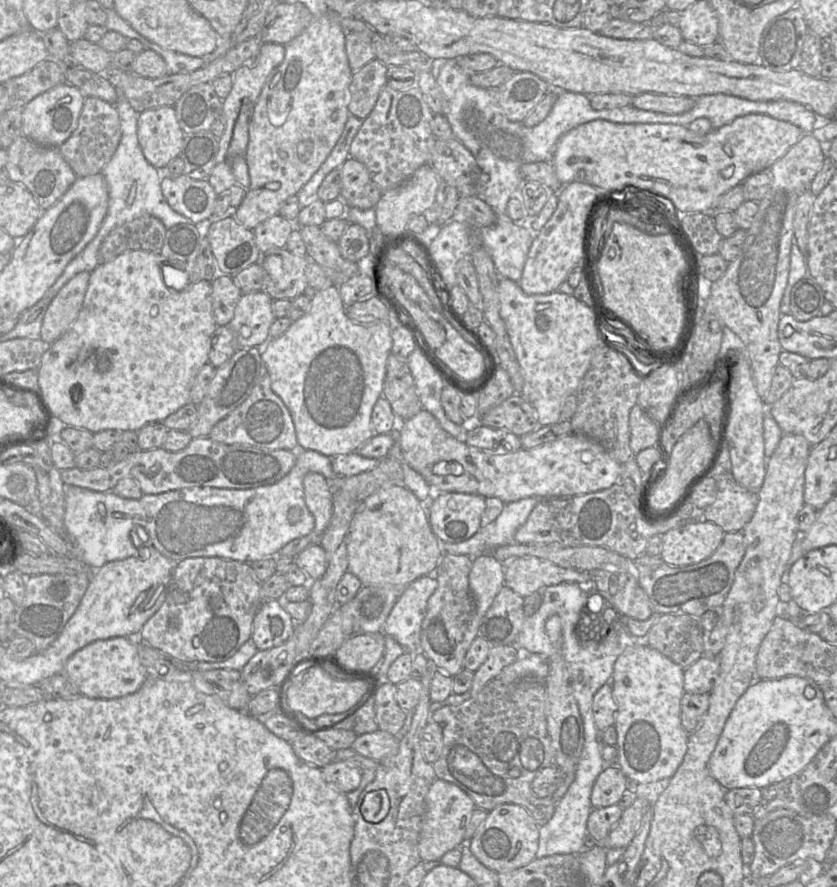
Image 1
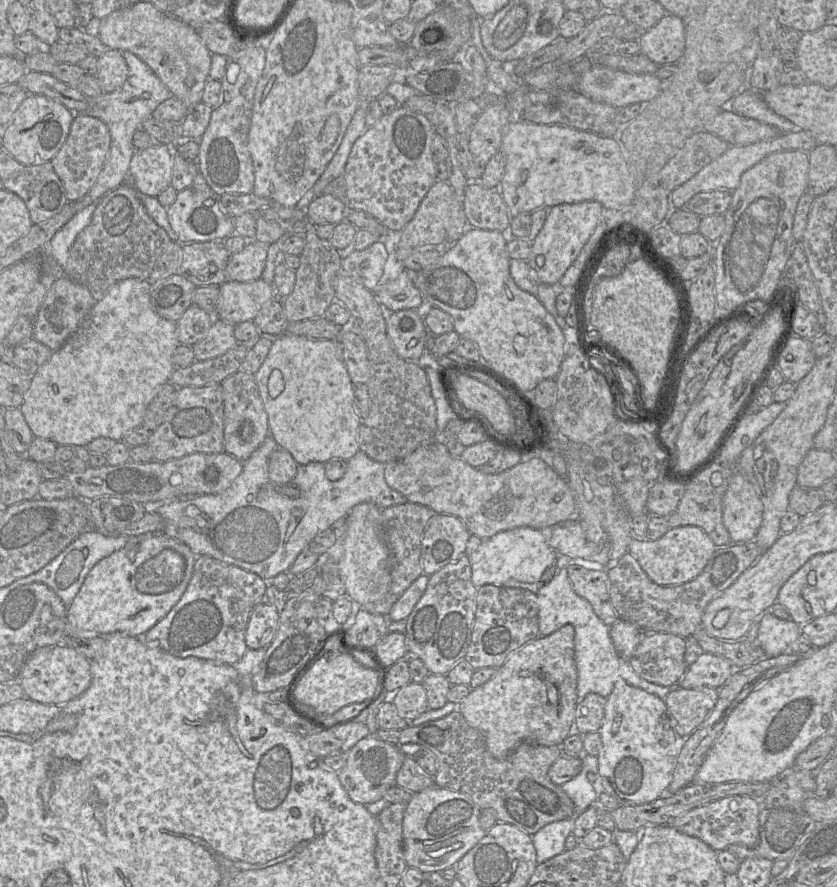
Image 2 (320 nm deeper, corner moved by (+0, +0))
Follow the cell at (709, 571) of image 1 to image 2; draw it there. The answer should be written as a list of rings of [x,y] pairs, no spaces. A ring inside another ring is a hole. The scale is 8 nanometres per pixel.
[[[755,541],[717,547],[702,572],[693,580],[674,586],[653,582],[628,551],[607,567],[612,606],[618,617],[636,624],[644,633],[670,633],[687,638],[701,627],[707,605],[730,587],[763,552]]]

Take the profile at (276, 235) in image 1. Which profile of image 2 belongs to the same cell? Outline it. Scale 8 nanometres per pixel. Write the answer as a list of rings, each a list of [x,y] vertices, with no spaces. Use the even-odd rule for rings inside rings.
[[[249,240],[240,252],[232,254],[225,270],[226,281],[251,282],[260,279],[268,246],[257,240]]]

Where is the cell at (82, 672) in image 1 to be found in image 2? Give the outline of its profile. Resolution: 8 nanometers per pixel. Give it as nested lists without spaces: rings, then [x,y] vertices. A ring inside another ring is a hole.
[[[64,644],[48,645],[35,650],[26,660],[18,682],[25,697],[43,704],[64,704],[80,696],[91,683],[90,661]]]

